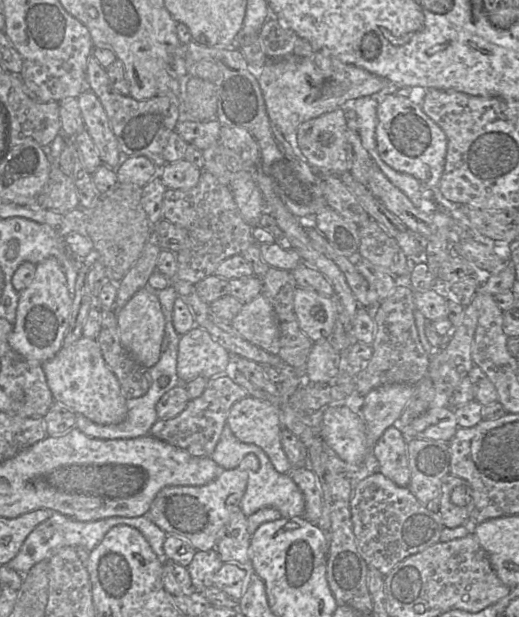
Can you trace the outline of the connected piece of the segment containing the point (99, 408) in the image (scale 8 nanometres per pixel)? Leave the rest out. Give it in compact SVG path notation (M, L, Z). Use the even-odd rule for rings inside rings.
M81 337L67 348L62 348L43 365L47 385L56 405L63 405L77 416L83 416L100 425L116 425L127 417L127 399L123 396L118 379L107 366L96 339Z

